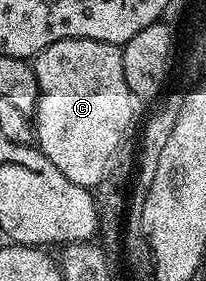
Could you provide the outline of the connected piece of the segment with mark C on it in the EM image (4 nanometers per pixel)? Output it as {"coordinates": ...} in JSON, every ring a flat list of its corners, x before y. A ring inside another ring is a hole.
{"coordinates":[[69,38,41,50,34,57,33,67,39,87,39,101,33,113,33,136,37,147,61,174,65,174,65,178,69,178,69,182,94,189,106,172,108,159,127,140,131,115,135,112,131,105,132,94,125,82,122,47,89,38]]}

